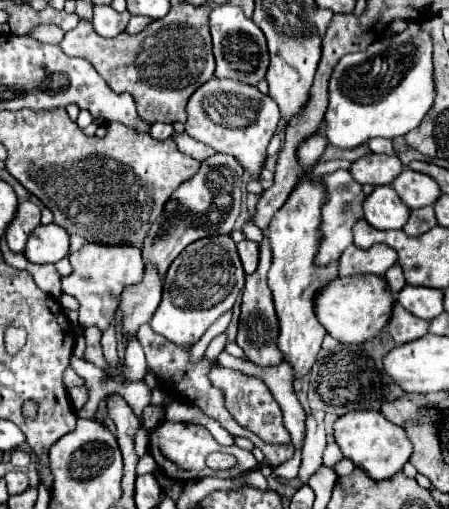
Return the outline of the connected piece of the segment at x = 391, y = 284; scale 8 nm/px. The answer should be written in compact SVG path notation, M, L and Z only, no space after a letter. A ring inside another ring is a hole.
M394 264L394 266L384 274L384 278L386 278L386 282L388 282L388 288L390 288L392 296L396 298L396 294L398 294L398 292L404 288L404 284L406 284L404 274L402 274L402 268L400 268L398 264Z

